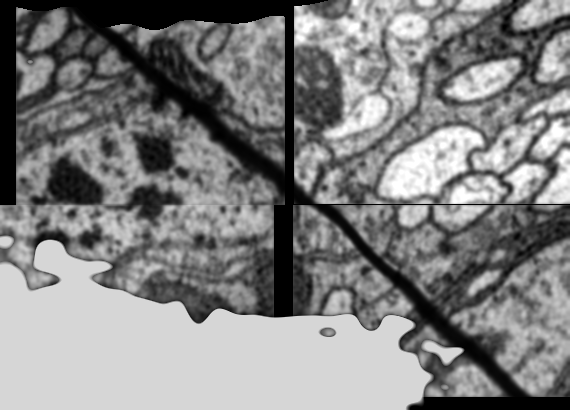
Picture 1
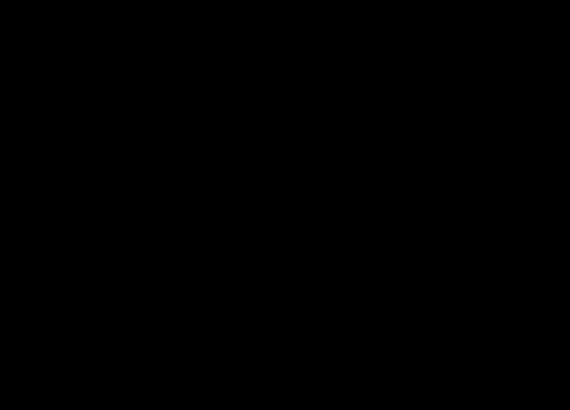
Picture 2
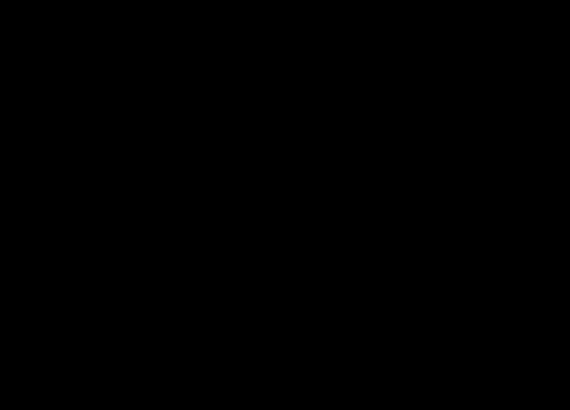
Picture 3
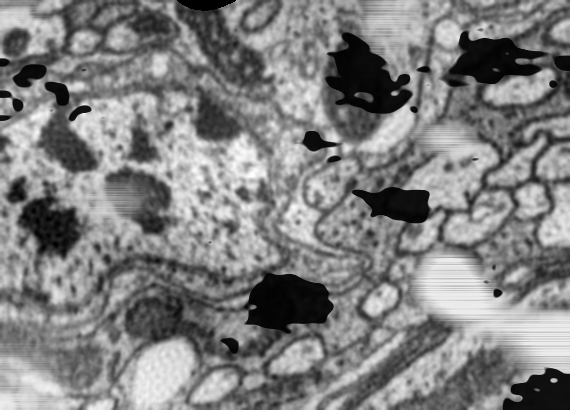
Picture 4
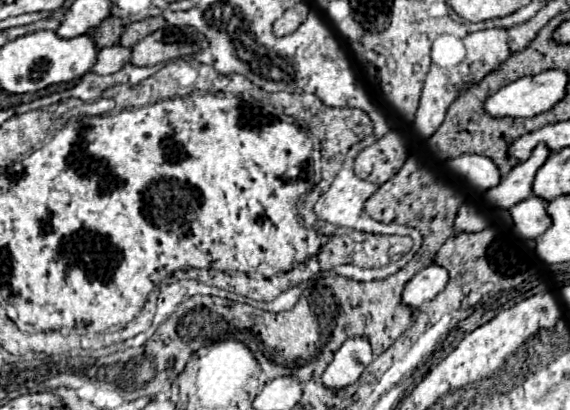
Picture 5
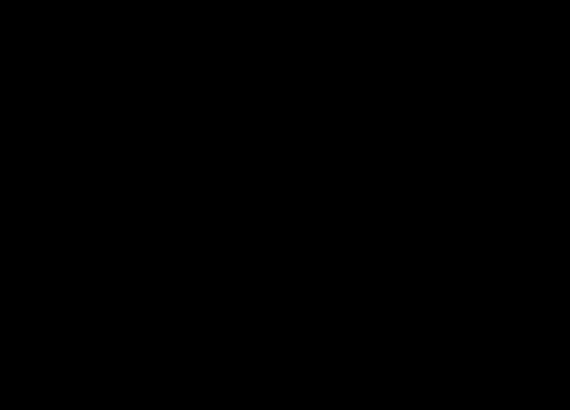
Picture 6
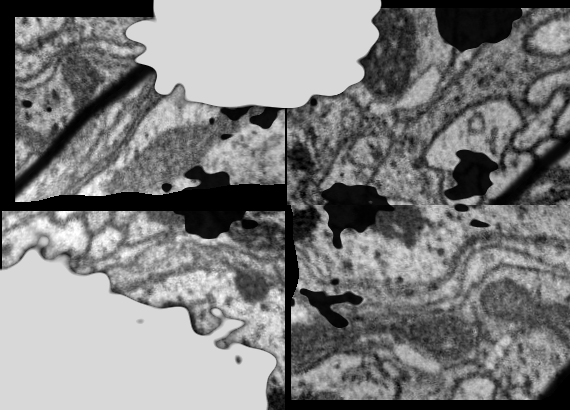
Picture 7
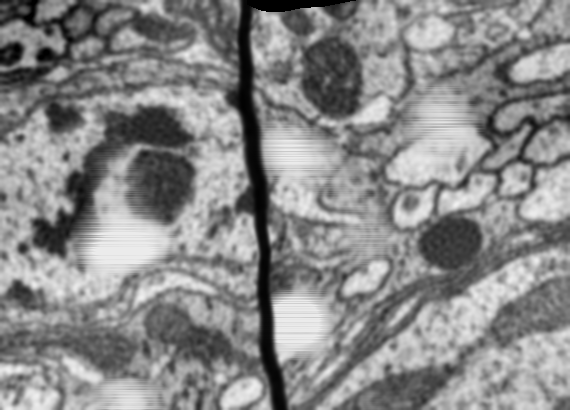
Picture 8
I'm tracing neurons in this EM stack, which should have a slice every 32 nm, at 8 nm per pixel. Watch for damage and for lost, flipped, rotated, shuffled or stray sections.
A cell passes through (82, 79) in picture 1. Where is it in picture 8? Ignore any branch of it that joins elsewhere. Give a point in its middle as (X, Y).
(91, 46)

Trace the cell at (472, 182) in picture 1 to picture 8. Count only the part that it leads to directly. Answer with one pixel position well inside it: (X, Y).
(471, 195)

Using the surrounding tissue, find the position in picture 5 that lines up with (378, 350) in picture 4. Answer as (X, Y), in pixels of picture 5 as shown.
(424, 339)

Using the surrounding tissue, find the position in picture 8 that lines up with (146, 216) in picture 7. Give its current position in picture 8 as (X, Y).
(128, 29)

